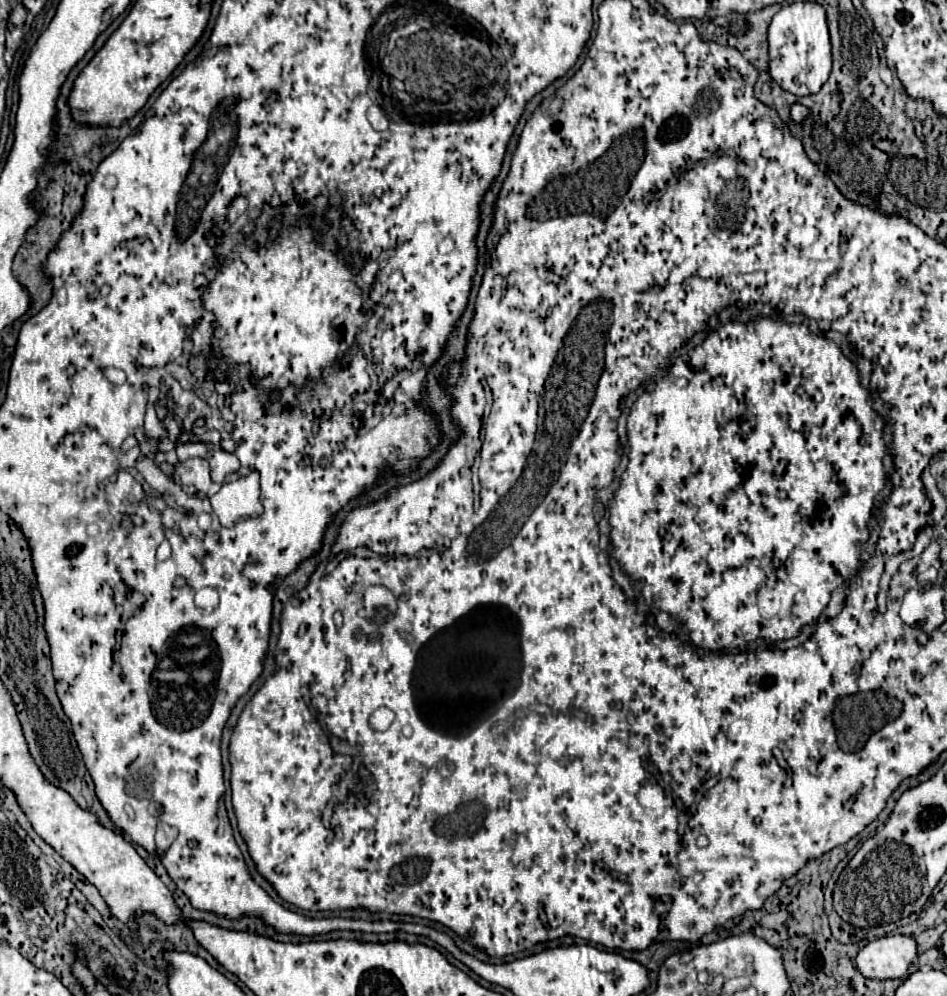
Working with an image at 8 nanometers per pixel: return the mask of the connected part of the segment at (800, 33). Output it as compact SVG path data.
M791 3L783 7L769 25L769 57L773 61L771 79L797 97L813 95L831 73L831 41L825 9L819 3Z

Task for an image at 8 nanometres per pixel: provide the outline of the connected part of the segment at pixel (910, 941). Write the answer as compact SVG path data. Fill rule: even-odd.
M887 935L867 943L855 957L857 969L869 979L905 977L917 957L915 939L907 935Z

